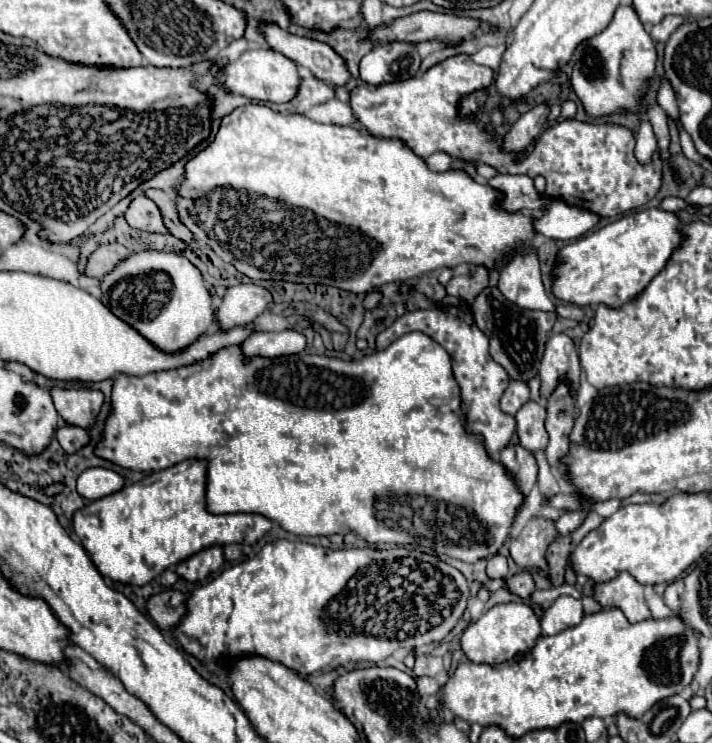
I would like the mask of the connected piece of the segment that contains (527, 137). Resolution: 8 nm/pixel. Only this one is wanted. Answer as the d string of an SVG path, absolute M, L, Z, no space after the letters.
M538 105L532 111L524 113L512 125L512 129L504 135L504 139L500 141L500 149L504 153L514 153L514 155L526 151L532 145L534 137L540 135L540 131L544 129L546 115L548 115L548 107L546 105Z

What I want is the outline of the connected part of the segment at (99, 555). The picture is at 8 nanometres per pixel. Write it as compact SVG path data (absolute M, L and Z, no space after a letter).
M188 459L150 473L138 483L96 499L72 517L72 529L102 577L128 585L146 585L166 567L204 547L228 543L256 543L270 531L272 521L262 515L212 515L206 511L206 461Z

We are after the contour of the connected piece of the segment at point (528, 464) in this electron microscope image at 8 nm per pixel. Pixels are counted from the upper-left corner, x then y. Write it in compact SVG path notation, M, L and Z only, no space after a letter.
M508 445L504 451L502 451L502 457L500 457L500 463L504 465L504 469L512 475L514 483L516 483L516 489L528 497L532 485L536 483L536 473L538 473L538 467L536 467L536 461L532 457L530 451L526 451L524 447L520 445Z

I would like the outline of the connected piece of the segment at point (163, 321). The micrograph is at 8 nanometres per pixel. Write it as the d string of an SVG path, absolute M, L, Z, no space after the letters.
M134 251L128 259L124 259L124 263L118 263L108 275L104 275L104 279L100 281L100 289L102 289L100 301L116 317L126 321L150 343L154 343L158 349L164 349L168 353L188 347L192 341L196 341L200 335L204 335L216 325L216 313L212 309L210 293L204 287L200 269L192 265L190 259L184 259L184 255L164 253L164 251Z

